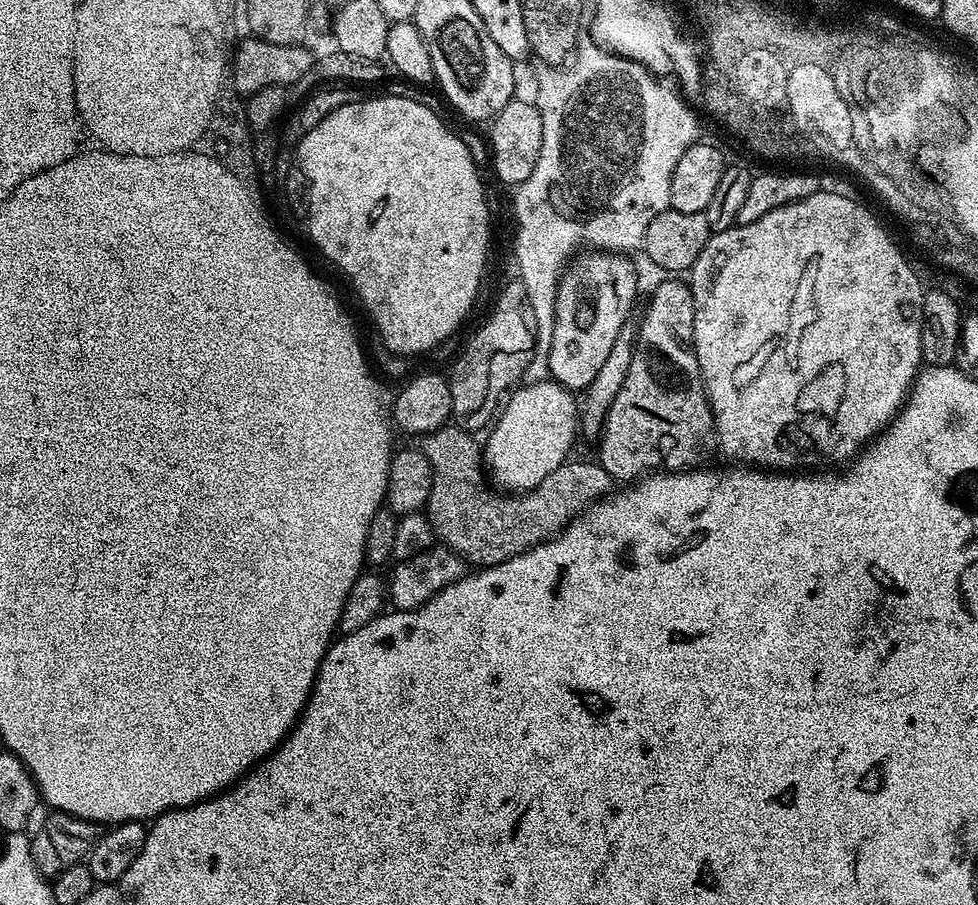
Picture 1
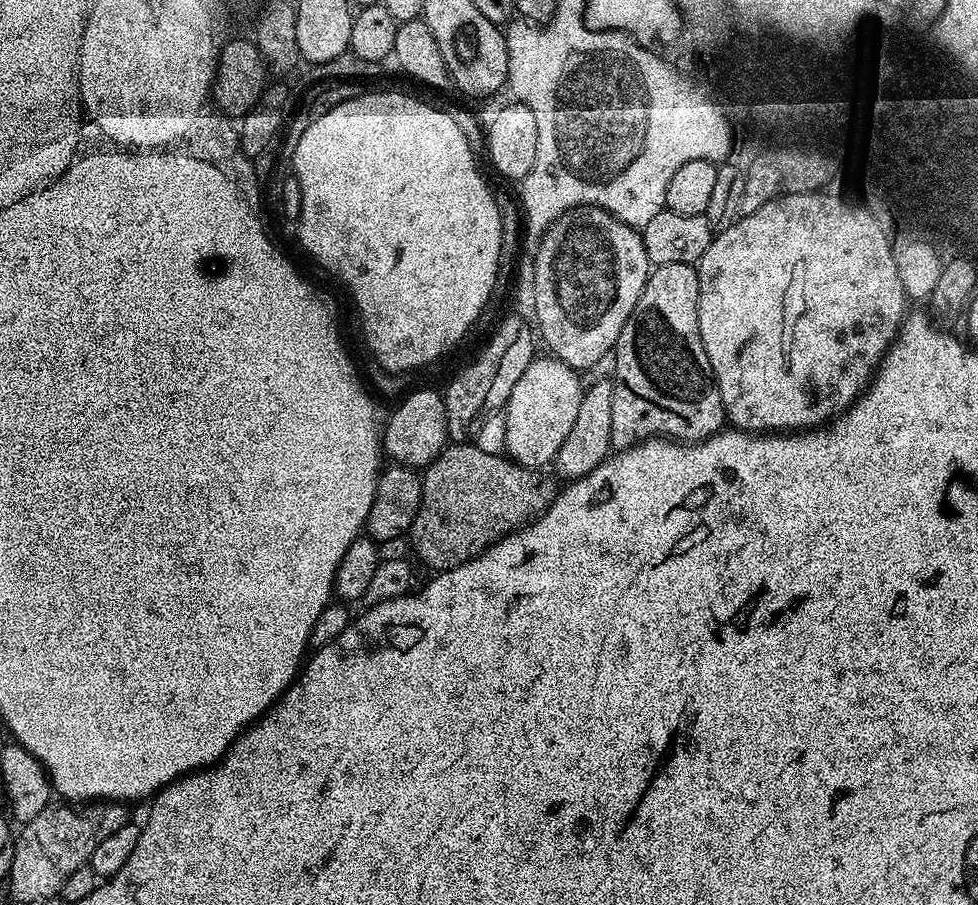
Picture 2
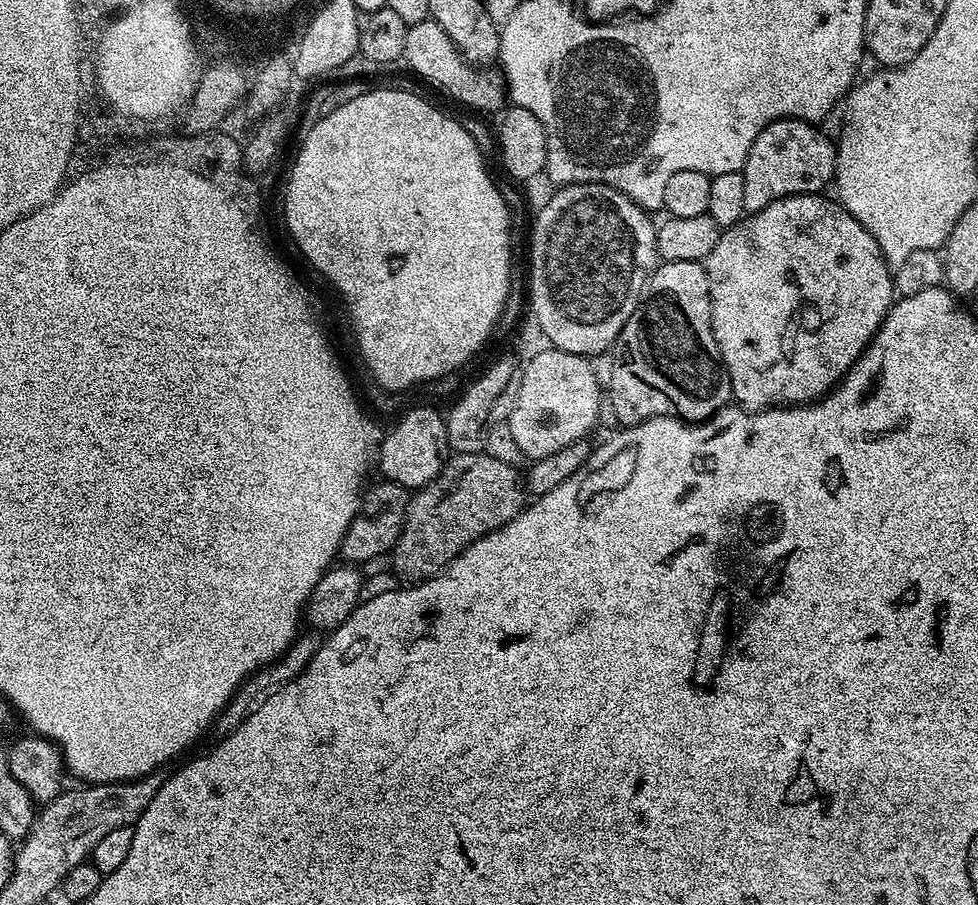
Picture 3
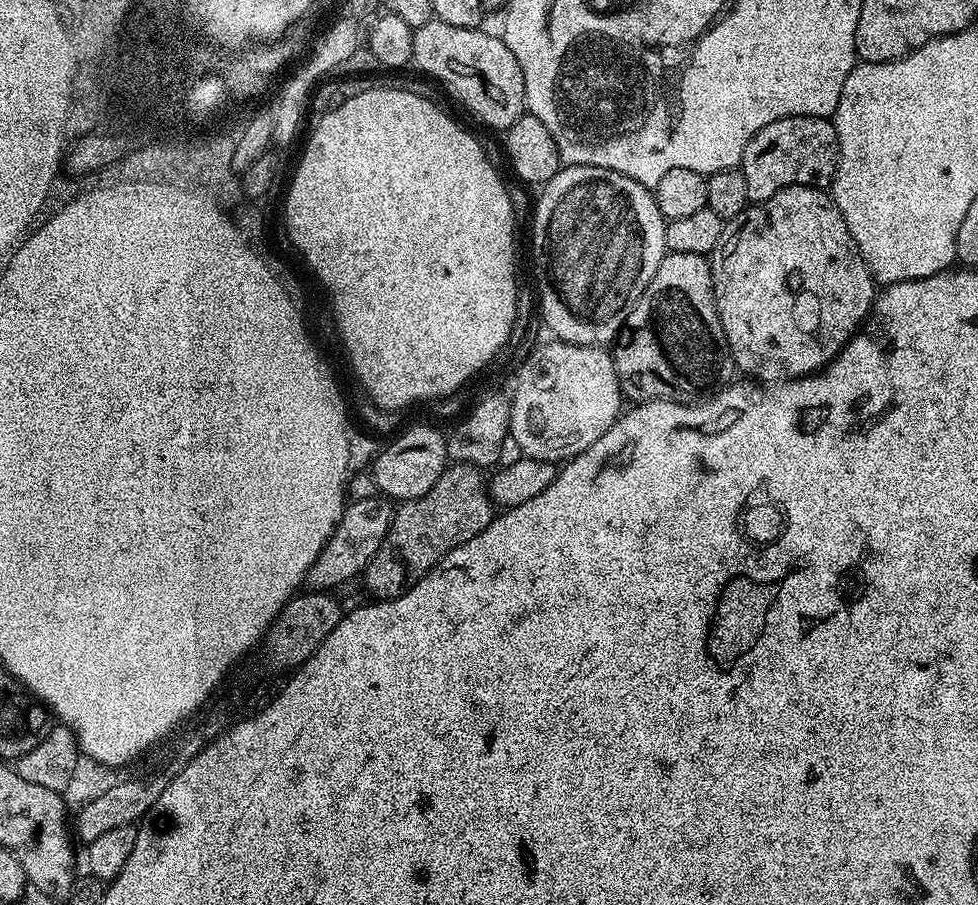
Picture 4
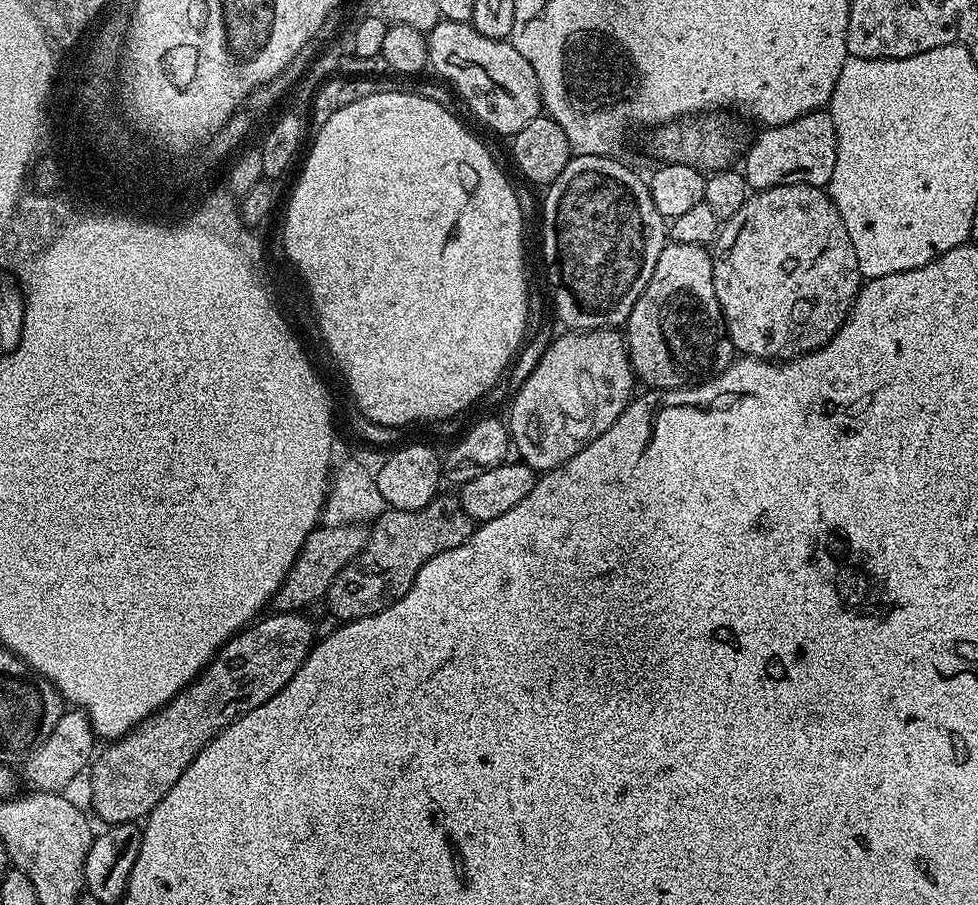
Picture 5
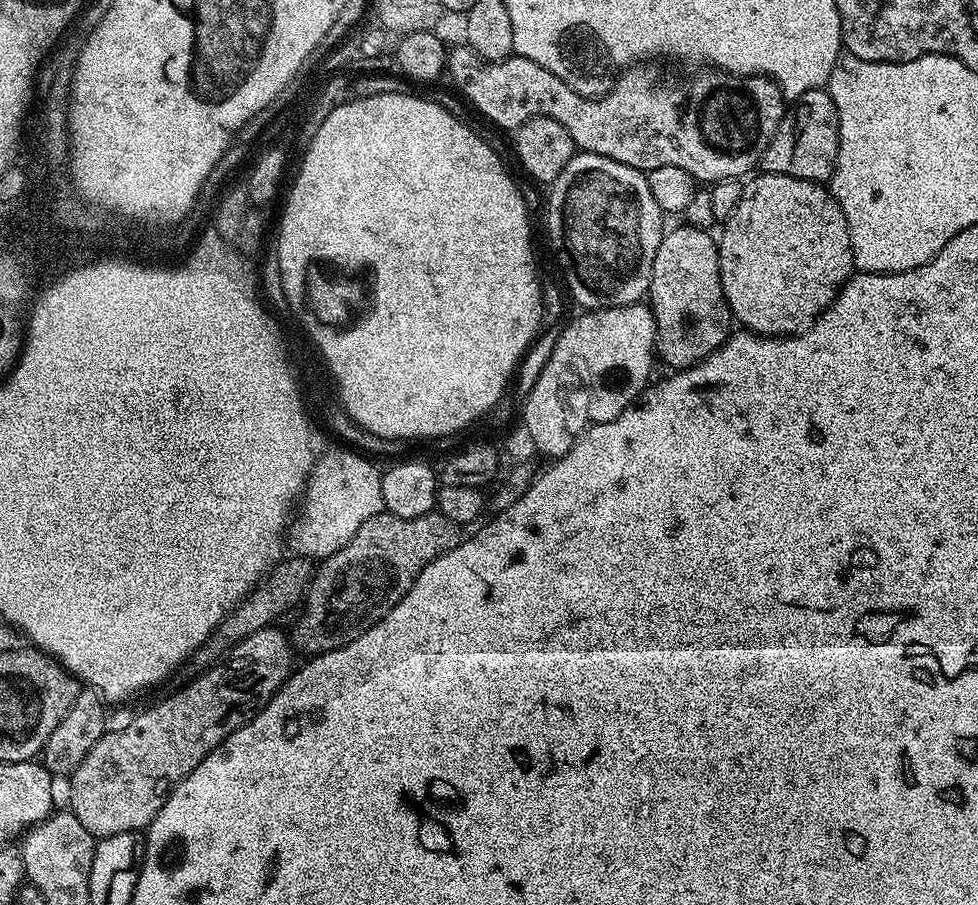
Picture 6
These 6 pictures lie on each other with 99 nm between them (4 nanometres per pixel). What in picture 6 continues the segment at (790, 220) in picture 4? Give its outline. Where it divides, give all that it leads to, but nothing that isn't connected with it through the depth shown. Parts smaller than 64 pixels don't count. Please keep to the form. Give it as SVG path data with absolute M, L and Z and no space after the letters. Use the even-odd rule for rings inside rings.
M773 172L759 175L753 175L753 180L744 184L738 206L723 221L724 233L718 236L720 277L728 311L737 325L759 336L783 338L810 327L853 275L850 230L838 202L823 183Z

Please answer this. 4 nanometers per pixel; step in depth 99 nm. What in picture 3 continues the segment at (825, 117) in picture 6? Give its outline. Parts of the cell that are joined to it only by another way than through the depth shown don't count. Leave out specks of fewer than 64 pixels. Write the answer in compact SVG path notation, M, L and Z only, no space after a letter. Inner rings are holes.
M776 120L773 124L767 124L760 131L758 138L750 146L750 154L743 166L744 181L746 182L746 213L751 214L762 210L770 202L781 200L784 196L802 196L805 194L820 194L825 191L824 187L833 183L836 175L836 149L837 145L832 144L819 132L815 123L807 120Z

